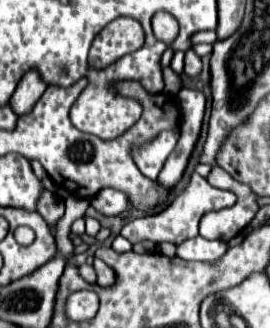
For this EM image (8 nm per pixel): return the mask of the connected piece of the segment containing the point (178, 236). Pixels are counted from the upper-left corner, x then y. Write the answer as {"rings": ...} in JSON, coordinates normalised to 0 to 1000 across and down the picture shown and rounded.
{"rings":[[[719,524],[711,543],[704,543],[704,555],[696,555],[696,567],[637,610],[637,622],[615,640],[600,640],[585,652],[563,652],[563,659],[533,659],[533,665],[504,665],[504,671],[474,677],[452,695],[452,720],[467,732],[481,732],[489,744],[519,738],[519,732],[563,732],[570,744],[593,744],[593,738],[674,744],[681,732],[733,720],[733,677],[741,677],[748,652],[867,628],[867,616],[874,616],[874,598],[859,585],[778,567],[763,555],[763,543],[748,543],[748,537],[733,537]]]}

